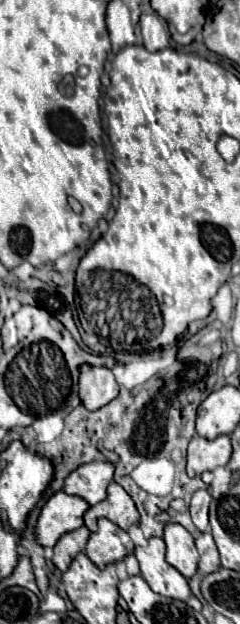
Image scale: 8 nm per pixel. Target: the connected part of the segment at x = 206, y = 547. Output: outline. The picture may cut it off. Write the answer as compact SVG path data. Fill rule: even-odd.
M203 531L197 539L195 539L195 545L197 545L197 551L201 555L201 561L199 561L199 571L203 575L209 575L209 573L215 573L219 567L221 567L221 561L219 561L219 553L217 553L217 547L213 543L213 537L209 531Z

